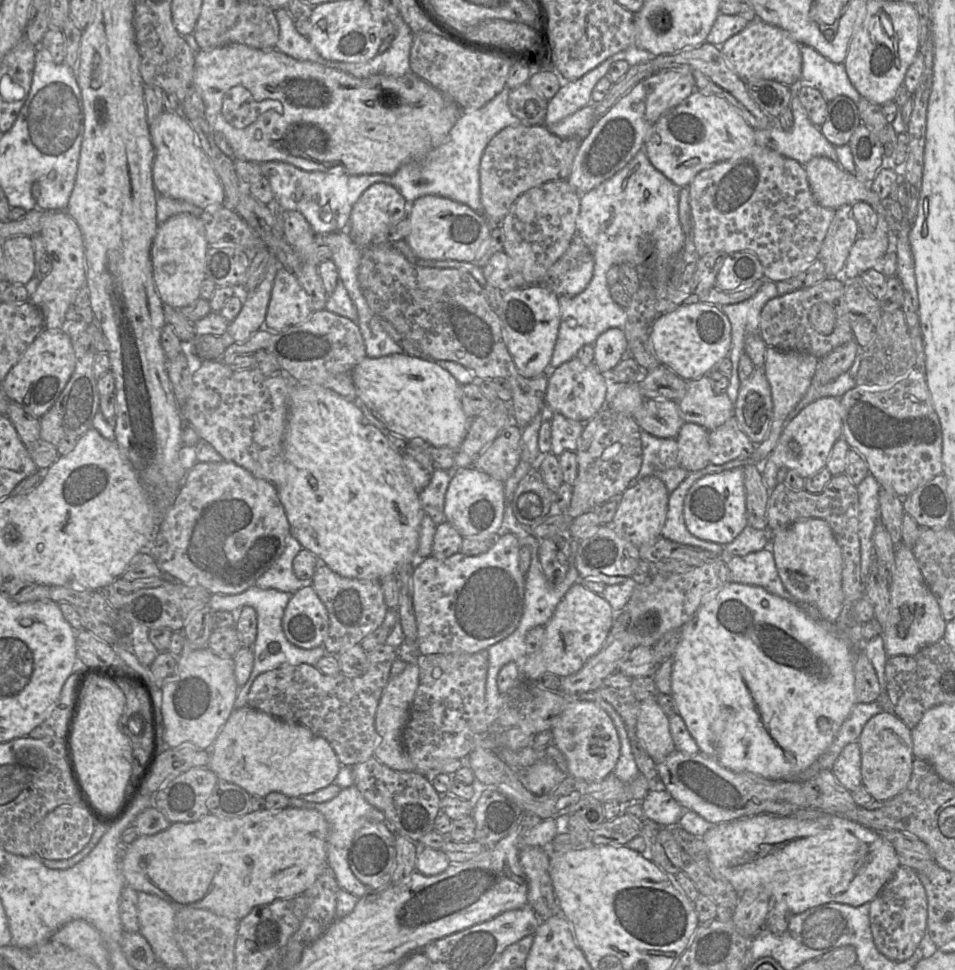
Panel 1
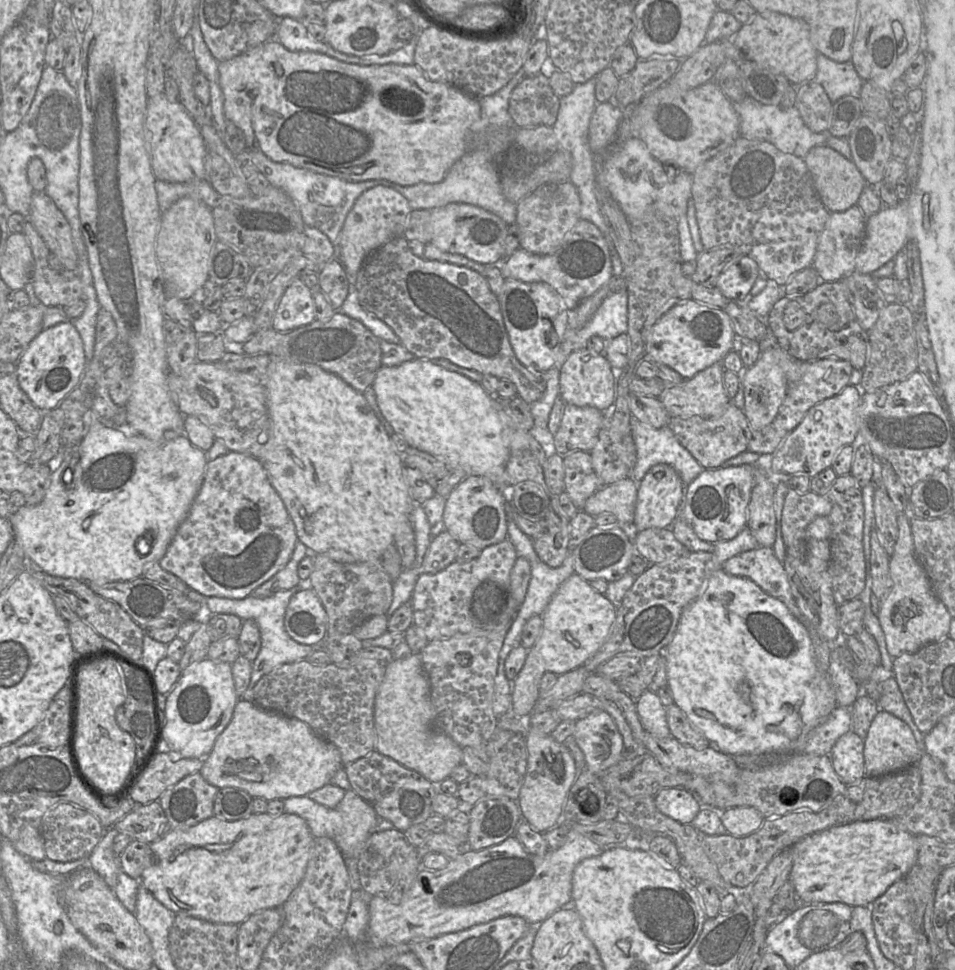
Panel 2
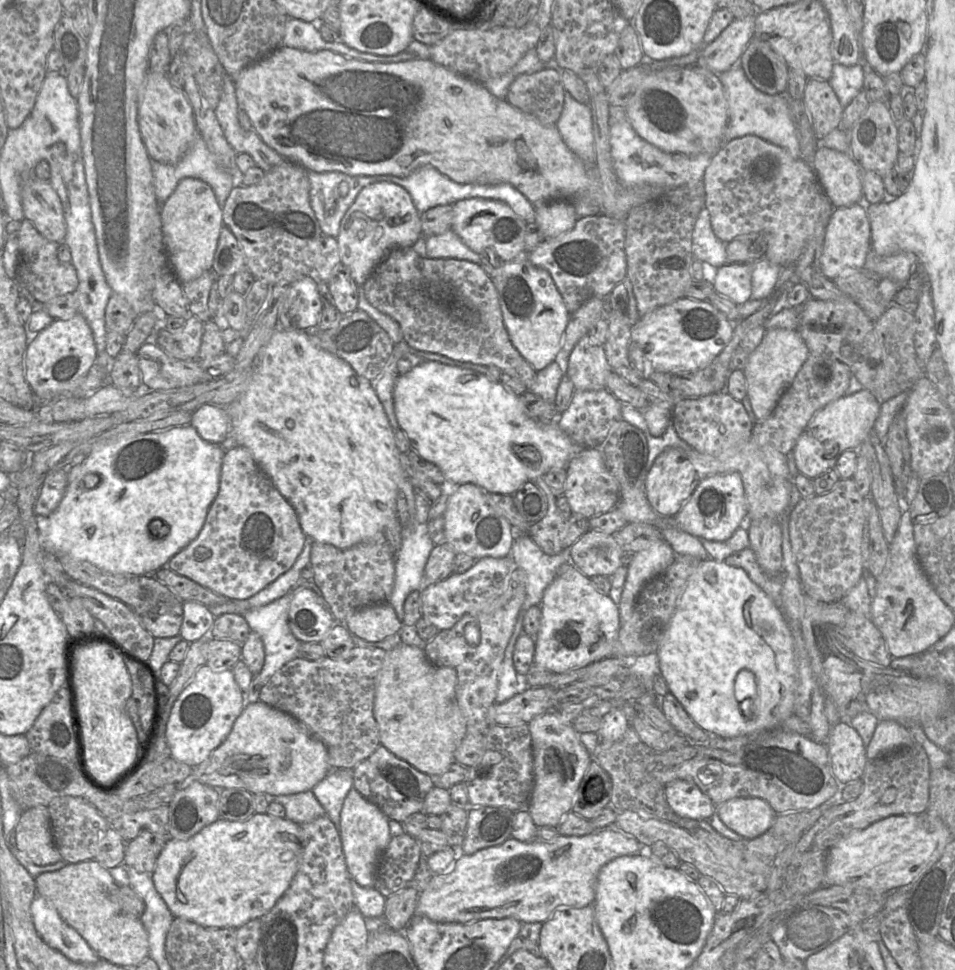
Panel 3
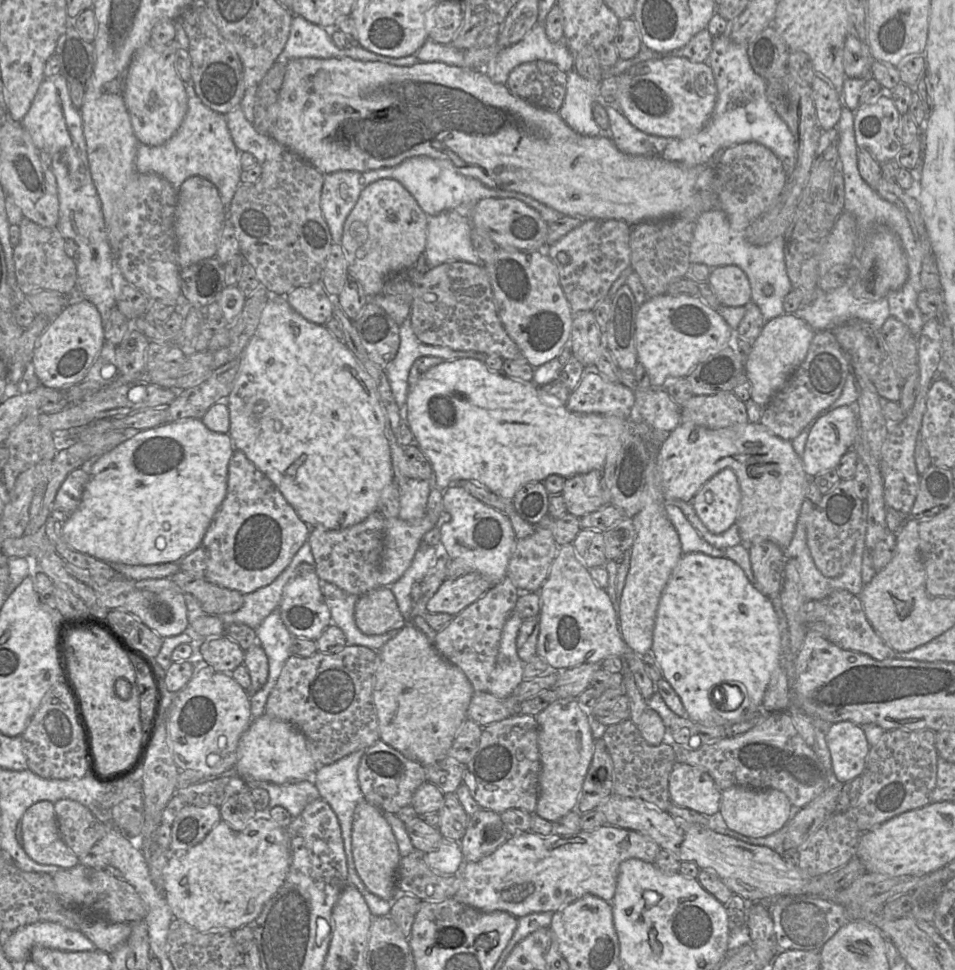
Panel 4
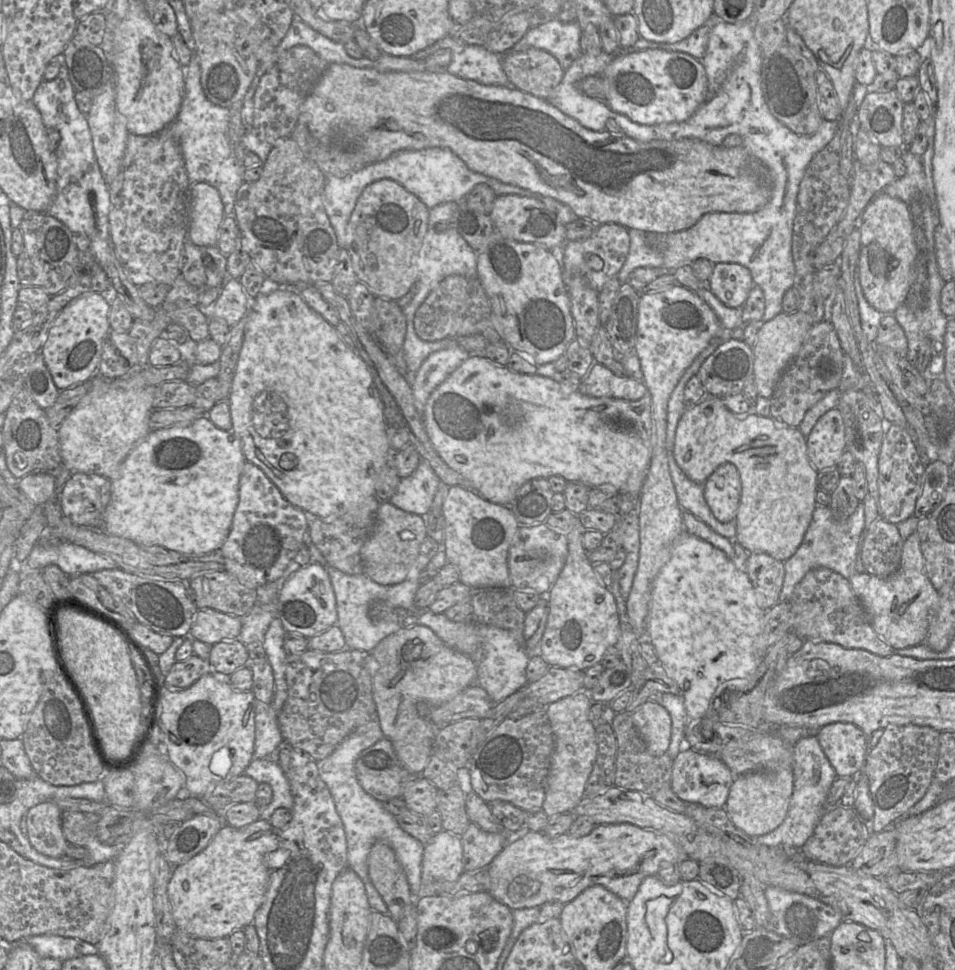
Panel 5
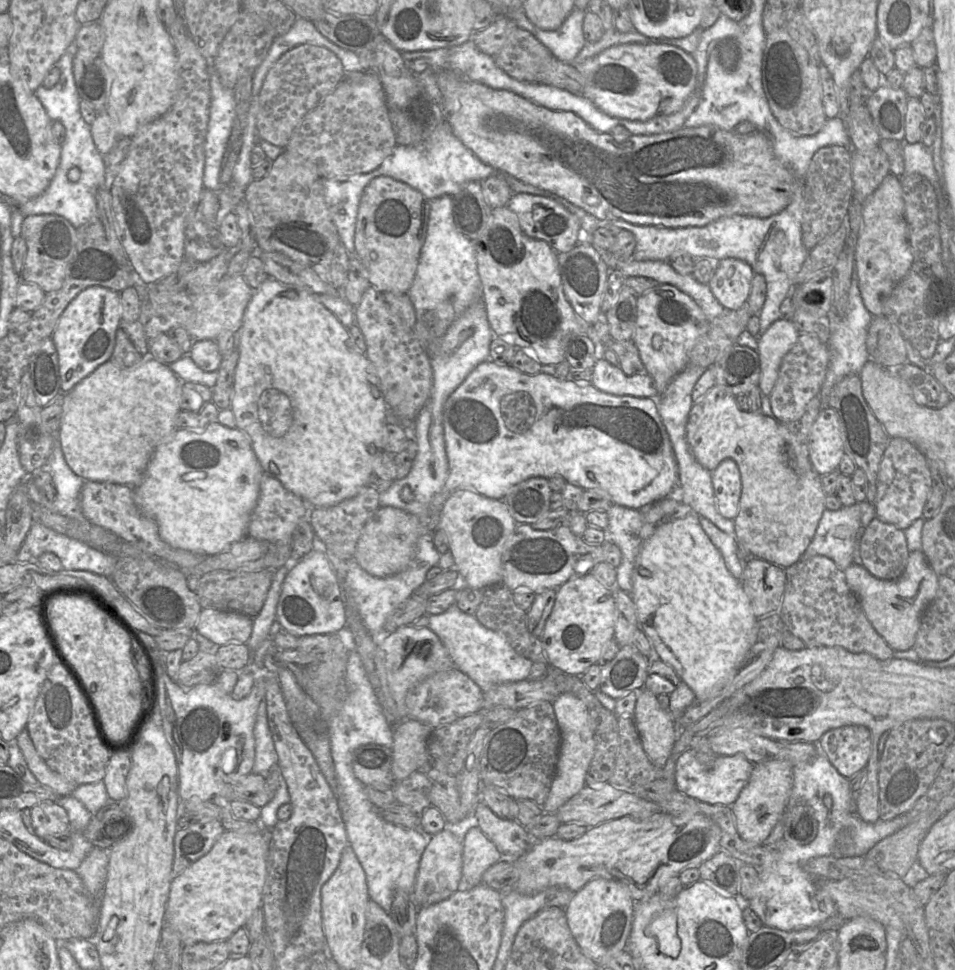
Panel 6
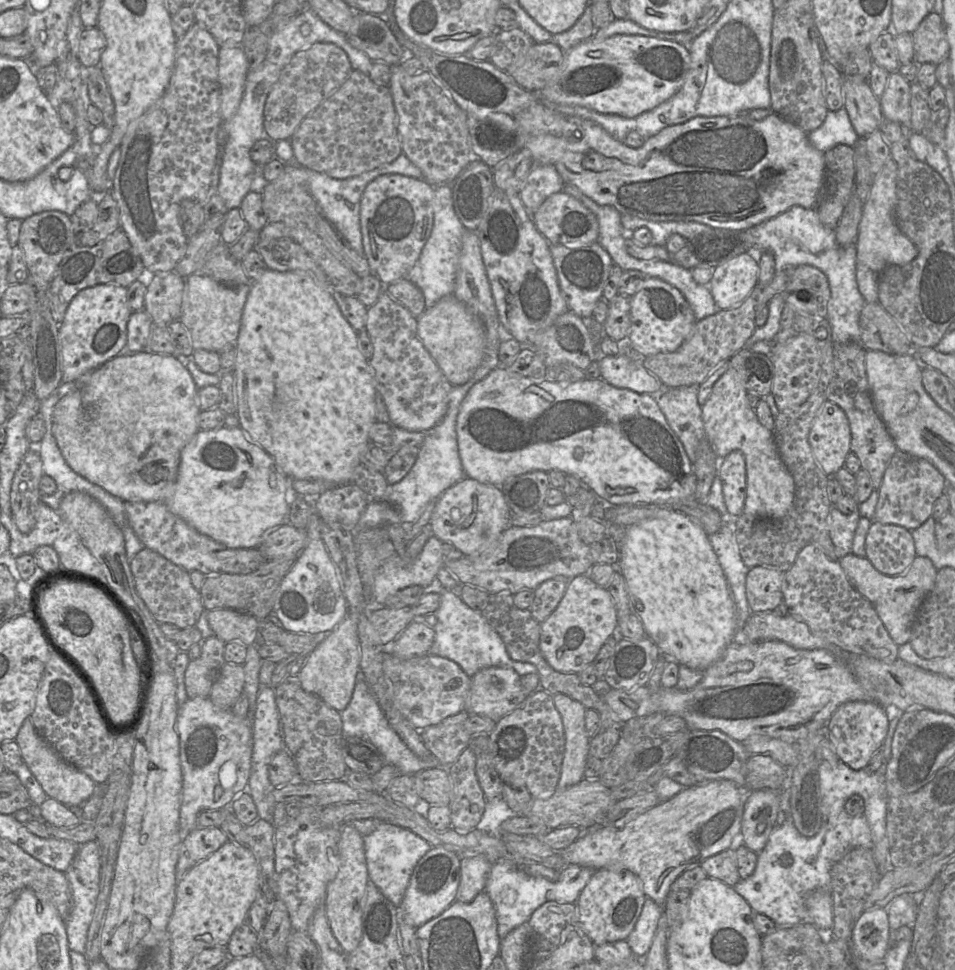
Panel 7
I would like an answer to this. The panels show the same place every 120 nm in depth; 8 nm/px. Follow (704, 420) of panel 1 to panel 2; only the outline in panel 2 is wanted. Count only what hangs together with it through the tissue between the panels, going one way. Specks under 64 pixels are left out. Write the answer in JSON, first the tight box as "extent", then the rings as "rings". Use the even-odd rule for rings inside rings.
{"extent":[658,361,731,418],"rings":[[[722,361],[716,362],[677,385],[666,385],[658,397],[669,415],[703,418],[721,415],[731,403],[725,391]]]}

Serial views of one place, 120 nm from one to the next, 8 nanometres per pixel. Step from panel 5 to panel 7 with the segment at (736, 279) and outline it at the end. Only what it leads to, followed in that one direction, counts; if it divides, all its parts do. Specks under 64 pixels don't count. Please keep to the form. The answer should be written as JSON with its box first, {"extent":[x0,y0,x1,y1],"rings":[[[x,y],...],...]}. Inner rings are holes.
{"extent":[707,253,759,308],"rings":[[[748,253],[736,256],[713,269],[707,285],[718,308],[741,304],[758,284],[759,262]]]}

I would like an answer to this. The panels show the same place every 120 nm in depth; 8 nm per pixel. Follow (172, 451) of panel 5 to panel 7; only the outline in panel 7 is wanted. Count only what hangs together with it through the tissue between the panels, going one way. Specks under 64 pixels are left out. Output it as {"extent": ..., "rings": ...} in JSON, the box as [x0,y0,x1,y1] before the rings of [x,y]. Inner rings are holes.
{"extent":[164,427,290,548],"rings":[[[240,427],[199,430],[181,451],[174,493],[164,503],[199,533],[228,548],[258,548],[269,531],[288,522],[290,478],[247,433],[244,436]]]}

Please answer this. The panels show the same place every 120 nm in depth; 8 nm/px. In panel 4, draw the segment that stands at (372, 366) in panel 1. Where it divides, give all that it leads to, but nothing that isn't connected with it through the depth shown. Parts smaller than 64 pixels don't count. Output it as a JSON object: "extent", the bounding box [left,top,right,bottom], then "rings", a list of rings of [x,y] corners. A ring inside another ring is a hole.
{"extent":[405,358,633,500],"rings":[[[471,358],[444,361],[430,368],[421,376],[416,385],[409,389],[406,403],[405,422],[413,434],[414,443],[421,449],[432,466],[433,487],[444,491],[451,484],[469,480],[484,485],[490,491],[507,500],[513,500],[516,491],[521,485],[529,481],[544,481],[551,474],[568,478],[592,470],[602,470],[607,455],[612,450],[619,449],[628,436],[633,433],[630,428],[631,421],[629,419],[598,414],[576,414],[570,412],[565,406],[557,408],[550,407],[540,400],[537,386],[533,382],[515,380],[505,376],[502,372],[492,372],[485,363]]]}

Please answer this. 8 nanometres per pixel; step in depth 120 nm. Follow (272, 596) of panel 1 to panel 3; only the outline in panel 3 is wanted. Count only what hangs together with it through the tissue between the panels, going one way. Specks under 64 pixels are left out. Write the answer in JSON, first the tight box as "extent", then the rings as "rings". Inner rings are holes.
{"extent":[243,586,303,703],"rings":[[[294,586],[293,589],[283,597],[259,608],[251,609],[243,614],[251,631],[256,632],[262,639],[264,646],[264,664],[261,671],[252,678],[246,695],[246,703],[255,703],[259,701],[259,696],[263,686],[270,678],[286,663],[298,657],[300,641],[293,635],[288,624],[288,613],[290,602],[296,591],[303,586]]]}

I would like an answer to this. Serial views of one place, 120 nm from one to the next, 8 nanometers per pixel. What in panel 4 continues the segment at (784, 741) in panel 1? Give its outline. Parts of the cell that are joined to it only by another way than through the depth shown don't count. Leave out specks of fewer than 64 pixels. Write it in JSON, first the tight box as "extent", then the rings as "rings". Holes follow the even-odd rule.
{"extent":[652,552,781,727],"rings":[[[700,552],[683,554],[678,565],[672,572],[660,598],[653,632],[652,654],[661,669],[662,676],[669,682],[681,699],[686,711],[686,716],[690,720],[707,726],[720,725],[730,727],[734,724],[751,719],[750,717],[752,715],[760,715],[762,713],[762,702],[765,691],[773,672],[781,665],[781,632],[777,613],[770,599],[754,587],[746,577],[742,568],[734,561],[726,557],[712,557]],[[724,683],[735,686],[739,685],[743,692],[743,701],[736,710],[723,711],[713,703],[717,688]]]}

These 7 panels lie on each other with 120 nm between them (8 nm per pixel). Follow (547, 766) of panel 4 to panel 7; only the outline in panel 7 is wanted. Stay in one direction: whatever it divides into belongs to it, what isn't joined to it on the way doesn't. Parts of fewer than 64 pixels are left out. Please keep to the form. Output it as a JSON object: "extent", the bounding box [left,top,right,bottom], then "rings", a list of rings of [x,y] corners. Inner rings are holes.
{"extent":[553,693,590,790],"rings":[[[561,693],[553,695],[565,736],[564,756],[556,790],[577,784],[584,778],[590,738],[585,729],[586,708],[578,701]]]}

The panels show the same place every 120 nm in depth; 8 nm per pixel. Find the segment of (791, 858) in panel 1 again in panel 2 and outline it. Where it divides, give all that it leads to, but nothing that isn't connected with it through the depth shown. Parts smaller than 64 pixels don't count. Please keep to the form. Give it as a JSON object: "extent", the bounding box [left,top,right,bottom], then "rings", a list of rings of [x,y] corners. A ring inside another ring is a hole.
{"extent":[789,818,917,906],"rings":[[[879,818],[854,821],[812,834],[792,847],[793,866],[789,880],[798,899],[804,904],[845,903],[871,906],[893,883],[905,877],[917,862],[916,836],[901,827],[895,819]]]}

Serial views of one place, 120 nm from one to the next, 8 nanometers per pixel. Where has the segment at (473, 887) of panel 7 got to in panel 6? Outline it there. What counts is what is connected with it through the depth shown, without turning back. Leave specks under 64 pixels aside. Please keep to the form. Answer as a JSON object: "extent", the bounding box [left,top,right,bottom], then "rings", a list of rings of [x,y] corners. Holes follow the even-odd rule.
{"extent":[462,826,501,887],"rings":[[[470,826],[463,840],[462,887],[479,885],[483,873],[501,859],[496,845],[477,826]]]}

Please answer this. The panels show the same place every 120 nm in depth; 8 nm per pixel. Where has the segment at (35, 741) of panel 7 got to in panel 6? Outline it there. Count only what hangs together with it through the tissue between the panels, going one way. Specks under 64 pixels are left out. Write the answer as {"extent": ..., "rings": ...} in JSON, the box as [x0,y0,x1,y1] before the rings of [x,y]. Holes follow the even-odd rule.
{"extent":[17,728,79,797],"rings":[[[26,728],[18,735],[17,744],[23,753],[30,771],[43,786],[51,789],[60,797],[72,795],[79,785],[67,780],[49,768],[38,754]]]}

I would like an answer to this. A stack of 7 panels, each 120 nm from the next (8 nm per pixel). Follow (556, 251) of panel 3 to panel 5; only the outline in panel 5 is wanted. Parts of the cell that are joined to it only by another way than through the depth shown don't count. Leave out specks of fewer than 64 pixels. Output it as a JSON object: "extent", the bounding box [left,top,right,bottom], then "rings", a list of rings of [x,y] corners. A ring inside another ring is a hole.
{"extent":[561,224,630,292],"rings":[[[616,224],[597,225],[594,233],[585,240],[566,241],[561,254],[562,269],[582,276],[595,291],[600,292],[604,285],[617,277],[630,250],[629,229]]]}

